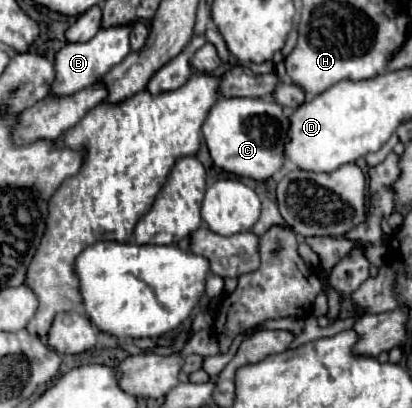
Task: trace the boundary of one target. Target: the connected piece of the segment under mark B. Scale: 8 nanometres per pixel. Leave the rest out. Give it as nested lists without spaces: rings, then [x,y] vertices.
[[[131,25],[101,27],[99,33],[87,43],[67,43],[55,55],[55,85],[51,87],[51,91],[59,95],[71,95],[101,81],[111,67],[115,67],[123,61],[123,57],[129,55],[129,35]]]

